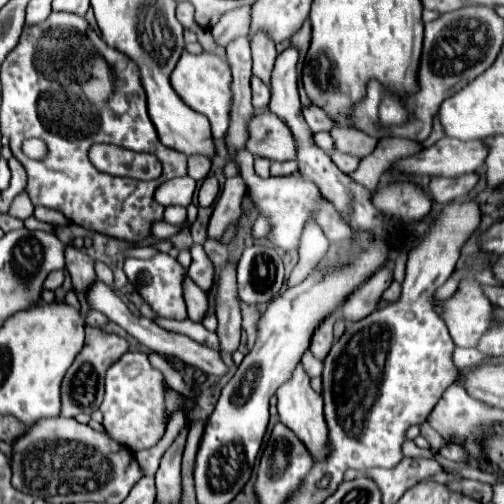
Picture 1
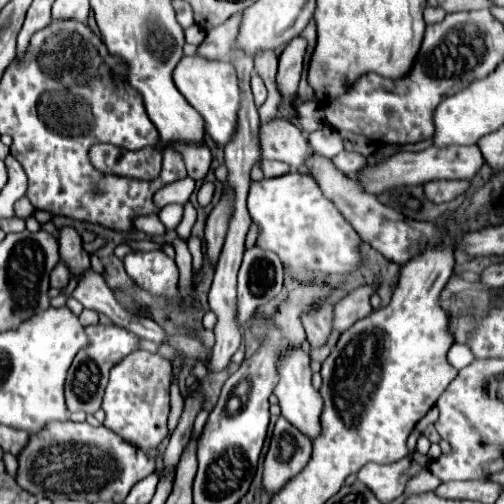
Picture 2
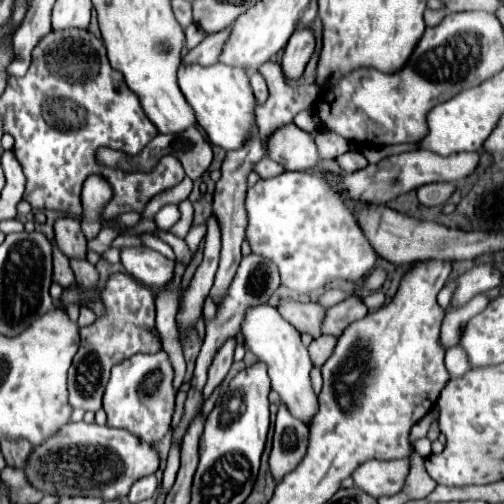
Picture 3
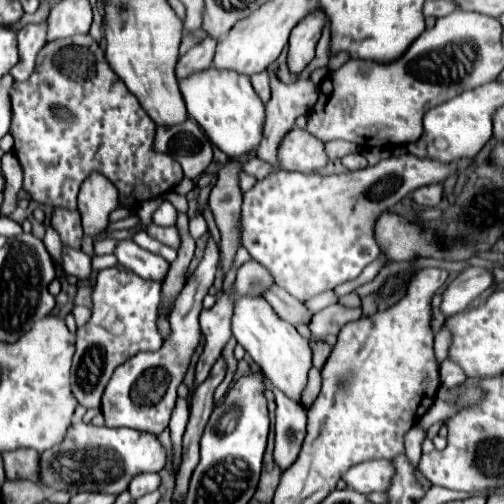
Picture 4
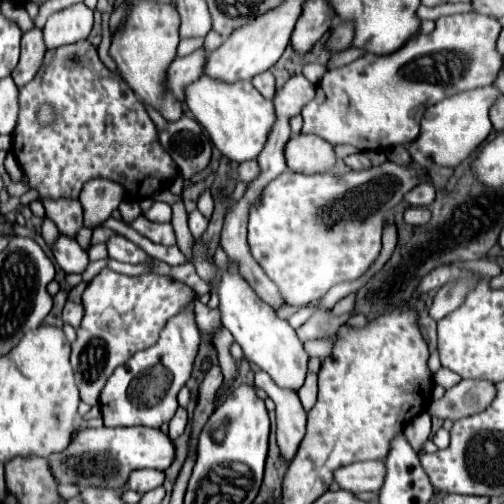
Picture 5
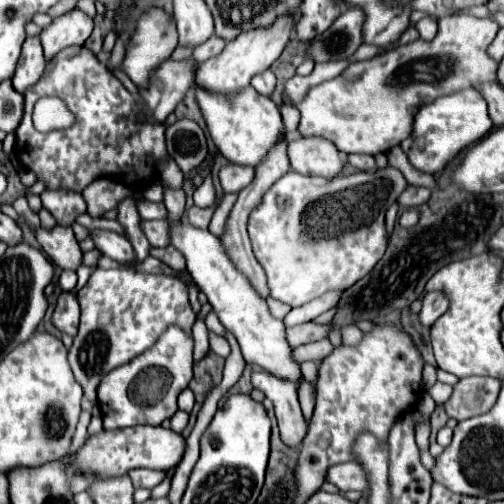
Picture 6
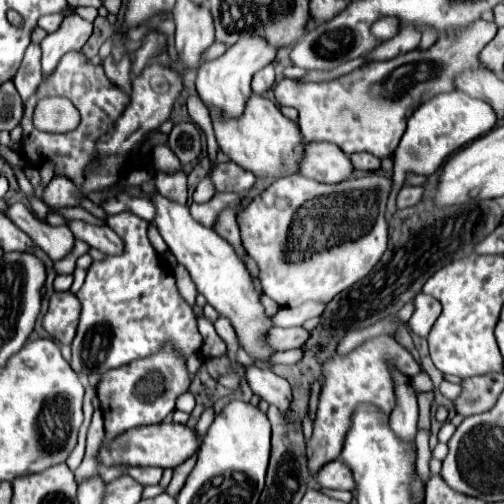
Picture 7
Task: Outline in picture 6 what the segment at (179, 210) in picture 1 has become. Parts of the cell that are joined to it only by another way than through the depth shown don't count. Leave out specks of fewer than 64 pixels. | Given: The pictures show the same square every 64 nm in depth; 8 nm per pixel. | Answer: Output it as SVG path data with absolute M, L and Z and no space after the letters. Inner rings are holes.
M138 202L138 212L142 220L162 220L164 216L168 216L166 206L154 202Z

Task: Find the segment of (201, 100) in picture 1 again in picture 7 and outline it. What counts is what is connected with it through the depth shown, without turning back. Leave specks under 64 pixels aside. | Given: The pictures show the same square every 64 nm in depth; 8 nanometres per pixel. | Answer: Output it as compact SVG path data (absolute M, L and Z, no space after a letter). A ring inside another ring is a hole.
M258 94L248 98L246 110L238 118L224 118L224 114L218 108L208 108L216 142L222 148L222 152L236 162L238 166L254 172L256 176L286 176L290 166L298 166L302 158L302 136L296 126L296 122L288 120L280 108Z

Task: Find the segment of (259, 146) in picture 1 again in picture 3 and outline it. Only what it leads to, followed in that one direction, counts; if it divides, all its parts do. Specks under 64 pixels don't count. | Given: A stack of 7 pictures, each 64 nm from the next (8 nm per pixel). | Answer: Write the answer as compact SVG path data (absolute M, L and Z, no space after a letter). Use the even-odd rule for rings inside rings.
M296 124L280 128L280 132L272 136L272 148L268 148L268 156L274 162L280 162L286 170L308 170L320 160L314 136L300 130Z

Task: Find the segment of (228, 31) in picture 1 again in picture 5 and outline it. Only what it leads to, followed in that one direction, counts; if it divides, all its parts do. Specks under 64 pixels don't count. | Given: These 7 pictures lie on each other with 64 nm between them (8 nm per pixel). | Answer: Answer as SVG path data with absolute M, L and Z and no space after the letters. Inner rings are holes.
M202 46L198 50L194 50L192 54L184 56L184 58L176 58L170 68L168 68L168 88L172 90L172 94L182 100L184 98L184 88L198 80L204 72L204 60L208 60L208 50Z

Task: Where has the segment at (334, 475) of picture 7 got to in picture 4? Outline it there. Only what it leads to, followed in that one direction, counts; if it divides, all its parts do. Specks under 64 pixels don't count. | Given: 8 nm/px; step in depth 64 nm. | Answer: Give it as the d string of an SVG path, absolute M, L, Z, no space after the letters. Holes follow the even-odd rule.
M368 460L352 466L344 480L350 488L362 494L386 492L388 480L392 480L392 462L390 460Z

